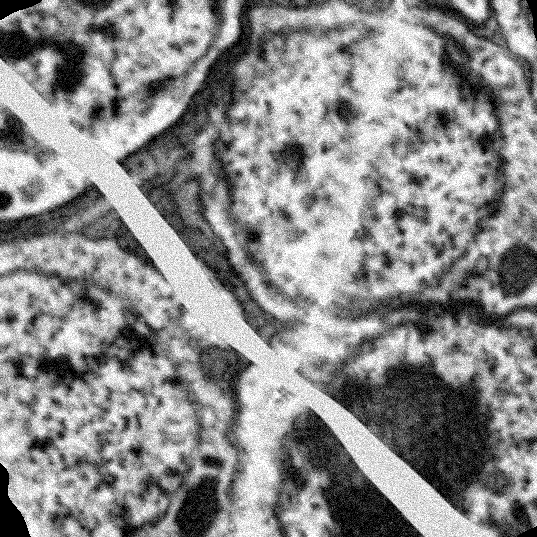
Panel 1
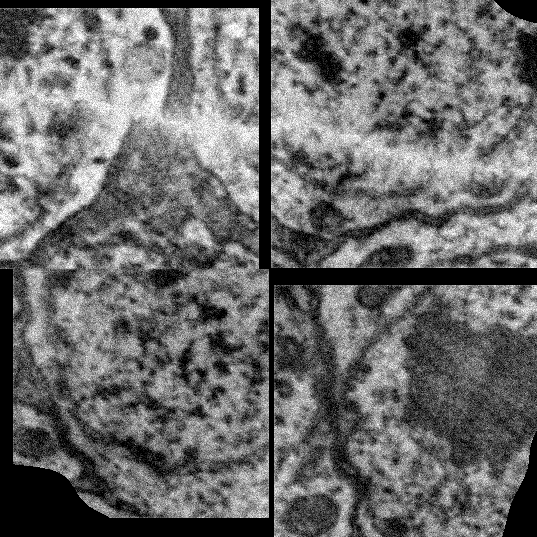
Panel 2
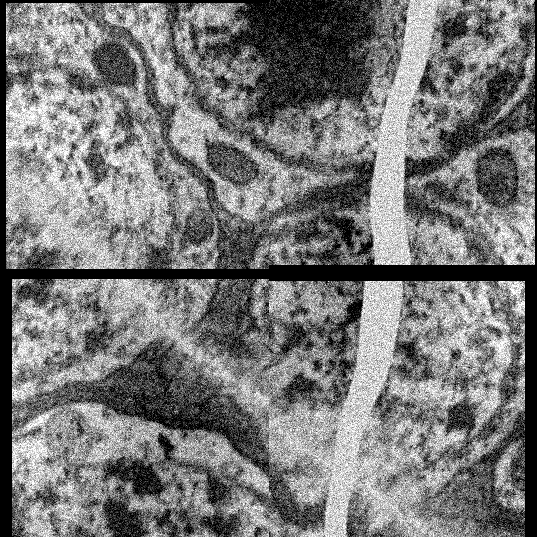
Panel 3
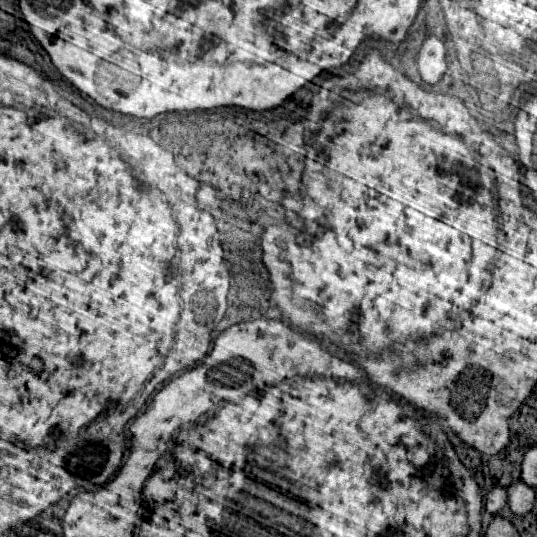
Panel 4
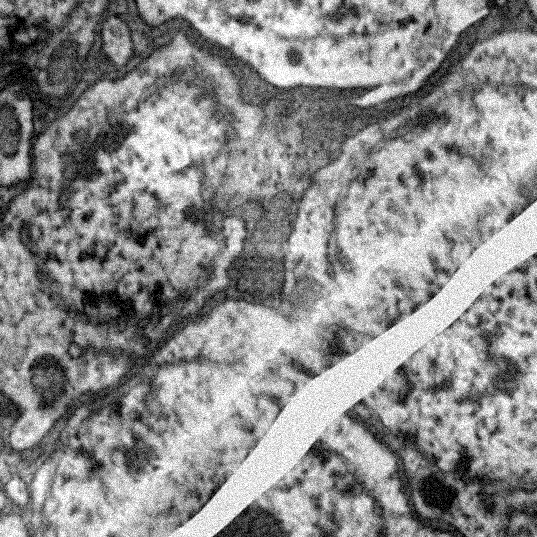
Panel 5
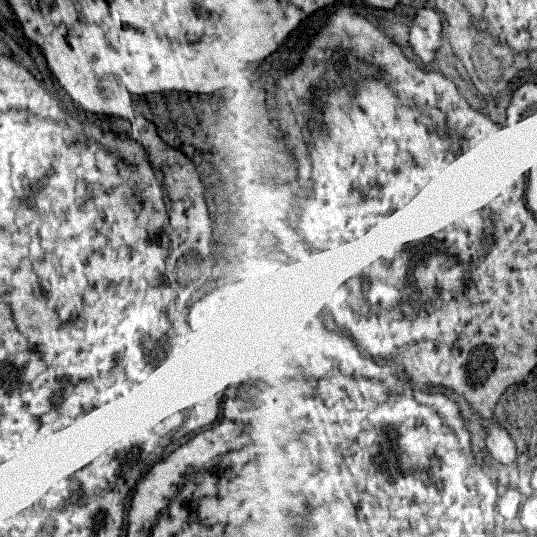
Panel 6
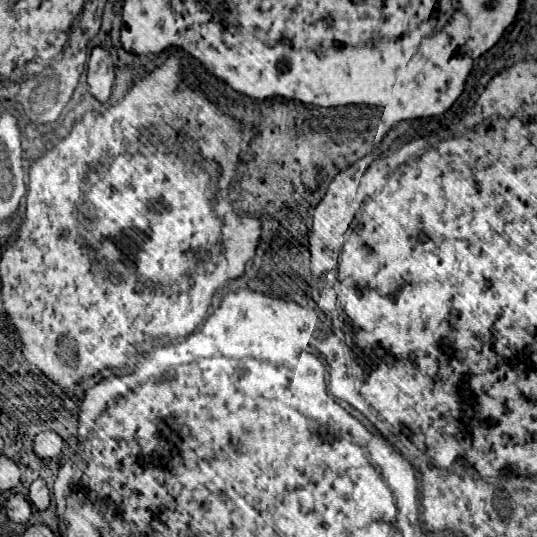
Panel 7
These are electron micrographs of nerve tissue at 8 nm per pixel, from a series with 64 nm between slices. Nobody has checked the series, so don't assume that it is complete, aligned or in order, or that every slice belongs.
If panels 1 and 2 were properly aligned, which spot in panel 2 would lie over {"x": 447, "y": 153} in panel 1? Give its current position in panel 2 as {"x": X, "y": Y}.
{"x": 198, "y": 421}

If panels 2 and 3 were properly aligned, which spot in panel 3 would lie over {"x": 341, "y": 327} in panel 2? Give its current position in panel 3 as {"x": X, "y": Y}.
{"x": 272, "y": 184}

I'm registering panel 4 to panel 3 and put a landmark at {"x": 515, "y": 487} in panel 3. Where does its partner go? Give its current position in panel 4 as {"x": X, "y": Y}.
{"x": 536, "y": 112}

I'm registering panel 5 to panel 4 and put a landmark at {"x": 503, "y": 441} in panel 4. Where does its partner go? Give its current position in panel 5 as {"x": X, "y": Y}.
{"x": 14, "y": 431}

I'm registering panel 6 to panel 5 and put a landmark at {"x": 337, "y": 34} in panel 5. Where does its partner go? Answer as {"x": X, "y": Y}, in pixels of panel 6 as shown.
{"x": 203, "y": 35}

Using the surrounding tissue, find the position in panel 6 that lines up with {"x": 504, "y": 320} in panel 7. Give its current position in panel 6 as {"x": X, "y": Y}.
{"x": 28, "y": 328}

